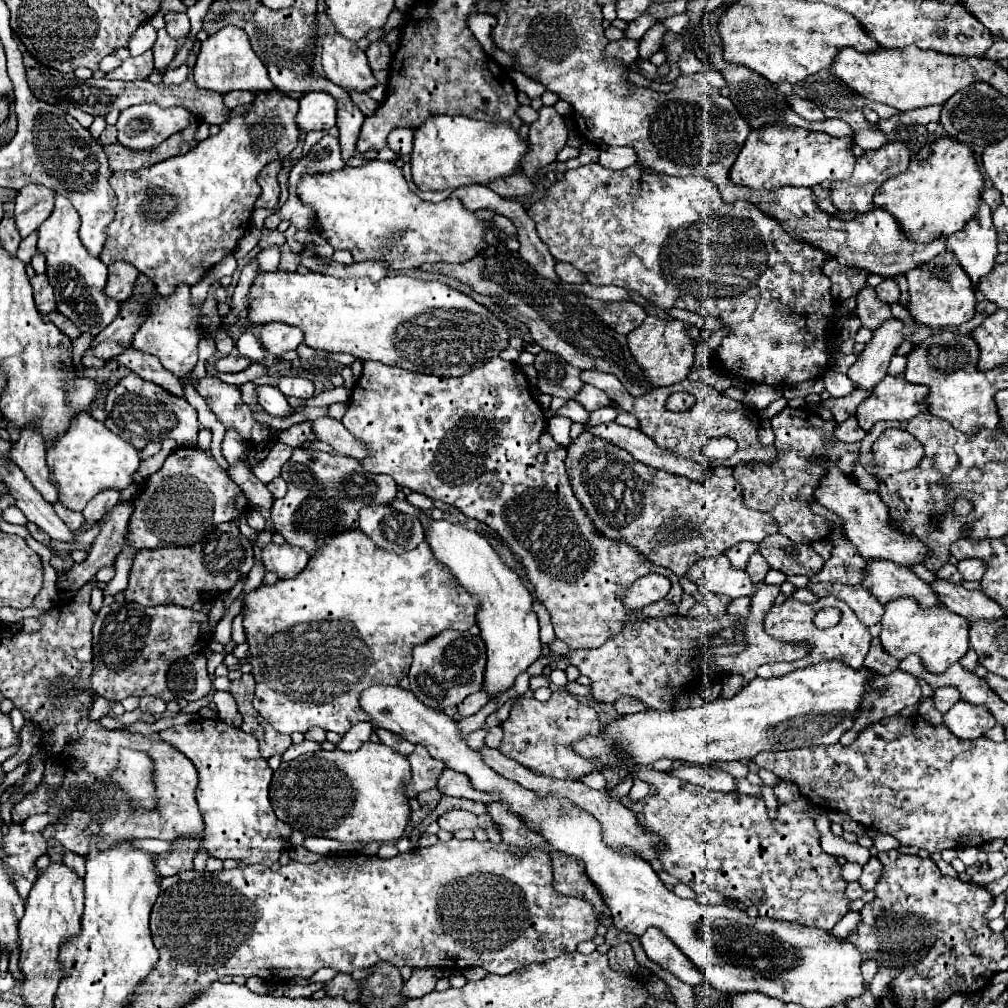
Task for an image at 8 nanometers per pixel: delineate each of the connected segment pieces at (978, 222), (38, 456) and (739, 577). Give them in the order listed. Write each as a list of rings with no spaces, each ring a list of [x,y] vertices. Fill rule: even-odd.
[[[981,202],[977,216],[967,222],[959,234],[951,234],[951,238],[947,238],[947,248],[953,250],[959,264],[973,280],[973,288],[977,288],[979,278],[993,270],[995,256],[999,254],[997,230],[991,220],[991,210],[985,202]]]
[[[23,430],[21,432],[21,438],[13,444],[11,458],[23,470],[23,474],[35,486],[35,490],[49,504],[55,504],[59,500],[59,494],[49,480],[49,468],[45,464],[45,450],[43,450],[43,438],[35,430]]]
[[[725,554],[713,558],[701,558],[701,562],[691,564],[685,578],[689,578],[699,588],[705,588],[719,596],[729,596],[731,600],[741,596],[753,596],[755,586],[745,570],[731,566]]]

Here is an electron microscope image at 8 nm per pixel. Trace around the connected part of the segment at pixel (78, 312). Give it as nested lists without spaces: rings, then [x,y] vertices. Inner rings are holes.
[[[55,194],[55,208],[37,232],[37,248],[47,258],[47,278],[55,288],[57,310],[65,314],[81,332],[89,332],[95,336],[99,330],[111,324],[111,320],[119,314],[121,304],[113,298],[107,298],[103,292],[103,286],[107,282],[107,266],[99,258],[89,256],[83,248],[77,234],[79,214],[71,206],[71,200],[61,194]]]

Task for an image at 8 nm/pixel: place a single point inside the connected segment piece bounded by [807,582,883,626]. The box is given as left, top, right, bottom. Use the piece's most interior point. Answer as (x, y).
(862, 603)

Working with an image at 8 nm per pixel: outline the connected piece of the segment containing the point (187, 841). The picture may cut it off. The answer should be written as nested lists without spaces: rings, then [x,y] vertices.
[[[183,838],[173,844],[175,844],[173,852],[165,856],[157,856],[157,870],[161,876],[173,876],[177,872],[193,868],[193,856],[199,850],[199,842],[191,838]]]

